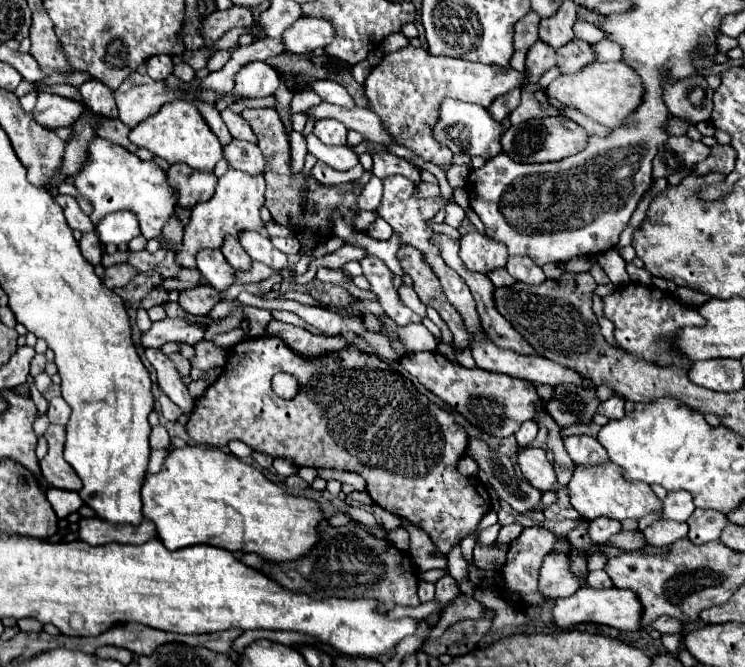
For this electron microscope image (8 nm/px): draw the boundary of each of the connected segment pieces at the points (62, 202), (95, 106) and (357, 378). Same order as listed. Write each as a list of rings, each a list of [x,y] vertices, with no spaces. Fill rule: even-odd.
[[[56,194],[54,200],[56,200],[56,204],[64,210],[66,222],[68,222],[68,226],[70,226],[72,230],[80,230],[80,232],[92,232],[92,230],[94,230],[90,218],[80,210],[78,202],[76,202],[72,196]]]
[[[86,80],[84,84],[78,86],[78,92],[80,92],[80,96],[90,112],[116,118],[114,96],[108,88],[104,88],[104,84],[100,84],[96,80]]]
[[[280,338],[244,340],[230,350],[222,376],[198,398],[186,432],[198,444],[224,446],[230,440],[240,440],[256,452],[270,454],[272,458],[288,458],[296,466],[356,472],[366,480],[368,494],[378,506],[422,528],[442,554],[448,554],[466,536],[474,534],[490,510],[490,502],[486,502],[474,486],[482,482],[466,478],[456,470],[458,460],[466,452],[466,430],[456,424],[448,410],[432,404],[388,362],[356,348],[304,362],[292,354]],[[276,372],[288,372],[300,380],[300,392],[294,400],[282,400],[274,394],[270,380]]]

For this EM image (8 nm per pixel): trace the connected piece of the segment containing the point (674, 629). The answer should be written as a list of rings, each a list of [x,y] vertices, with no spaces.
[[[660,616],[658,620],[652,622],[652,628],[658,630],[660,634],[682,634],[684,632],[684,624],[670,616]]]

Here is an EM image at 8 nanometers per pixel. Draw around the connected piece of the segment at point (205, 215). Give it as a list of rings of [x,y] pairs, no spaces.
[[[230,168],[222,178],[218,178],[218,186],[214,196],[208,202],[200,202],[192,208],[190,224],[184,230],[182,246],[176,248],[176,264],[182,268],[196,268],[196,254],[202,248],[218,250],[228,234],[238,236],[244,230],[254,230],[266,234],[266,224],[260,218],[260,208],[264,204],[264,176],[246,176],[240,170]]]

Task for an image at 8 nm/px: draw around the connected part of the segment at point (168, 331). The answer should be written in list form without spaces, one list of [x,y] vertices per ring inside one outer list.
[[[164,318],[160,322],[154,322],[150,332],[142,334],[142,346],[144,348],[160,348],[166,342],[186,342],[186,344],[198,344],[204,340],[206,328],[192,324],[184,318]]]

